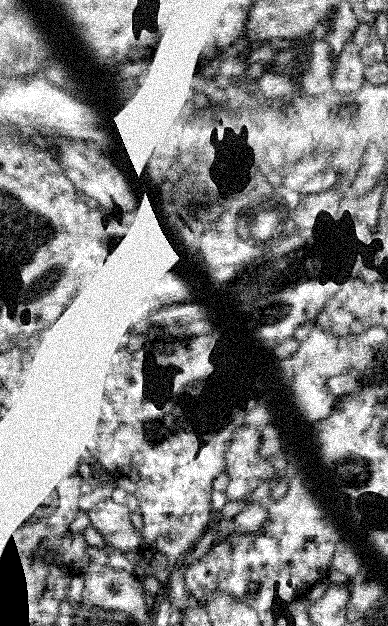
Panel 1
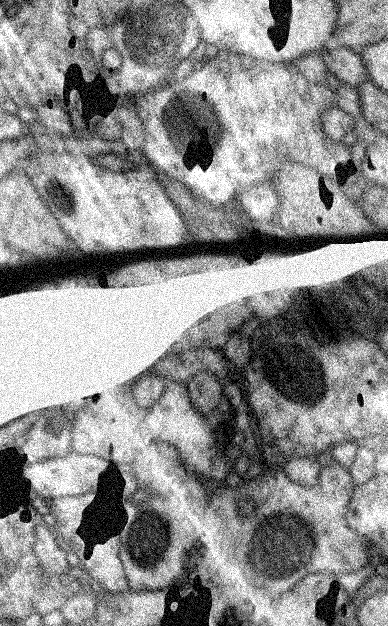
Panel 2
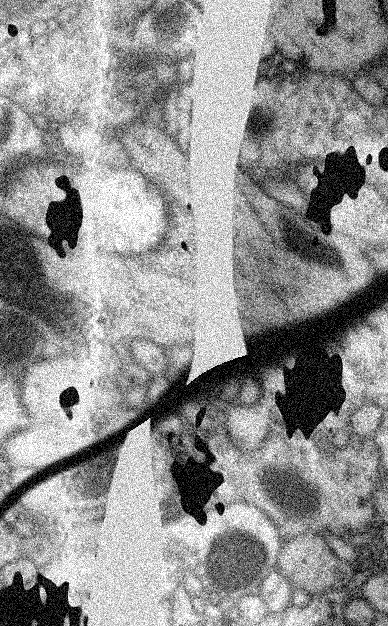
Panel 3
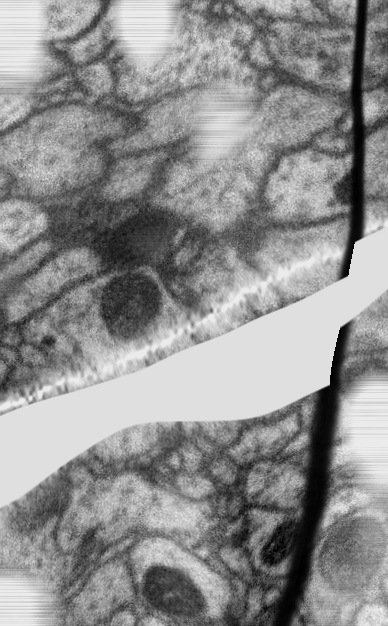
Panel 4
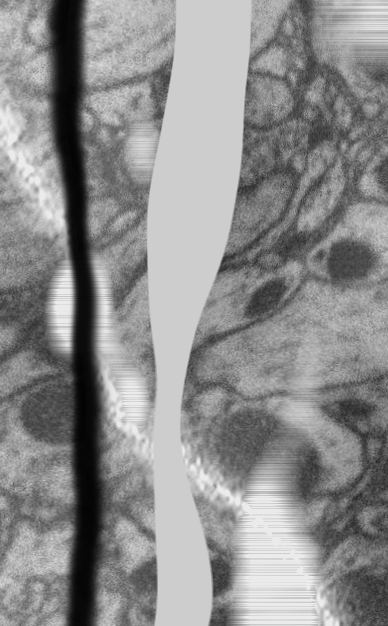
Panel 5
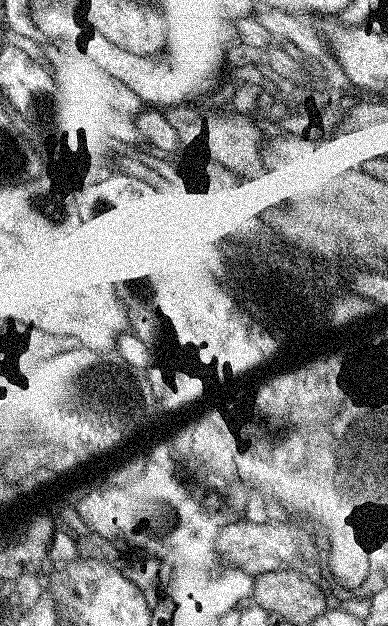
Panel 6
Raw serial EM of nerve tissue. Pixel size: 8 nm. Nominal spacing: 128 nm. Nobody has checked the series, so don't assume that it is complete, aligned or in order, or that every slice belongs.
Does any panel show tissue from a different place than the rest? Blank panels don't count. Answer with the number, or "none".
1

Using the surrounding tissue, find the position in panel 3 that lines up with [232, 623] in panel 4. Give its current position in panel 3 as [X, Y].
[190, 565]

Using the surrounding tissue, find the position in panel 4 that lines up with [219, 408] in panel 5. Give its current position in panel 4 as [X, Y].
[276, 300]

